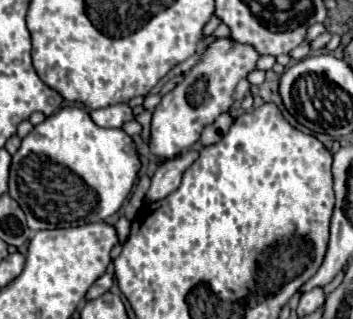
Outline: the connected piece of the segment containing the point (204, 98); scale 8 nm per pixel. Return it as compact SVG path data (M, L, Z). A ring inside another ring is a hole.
M218 38L202 52L200 60L184 72L182 82L178 82L152 112L152 134L150 134L150 152L162 162L188 150L194 142L200 140L204 126L212 124L222 112L228 112L234 102L234 88L238 80L246 78L256 70L260 54L250 44L240 44L232 38Z

